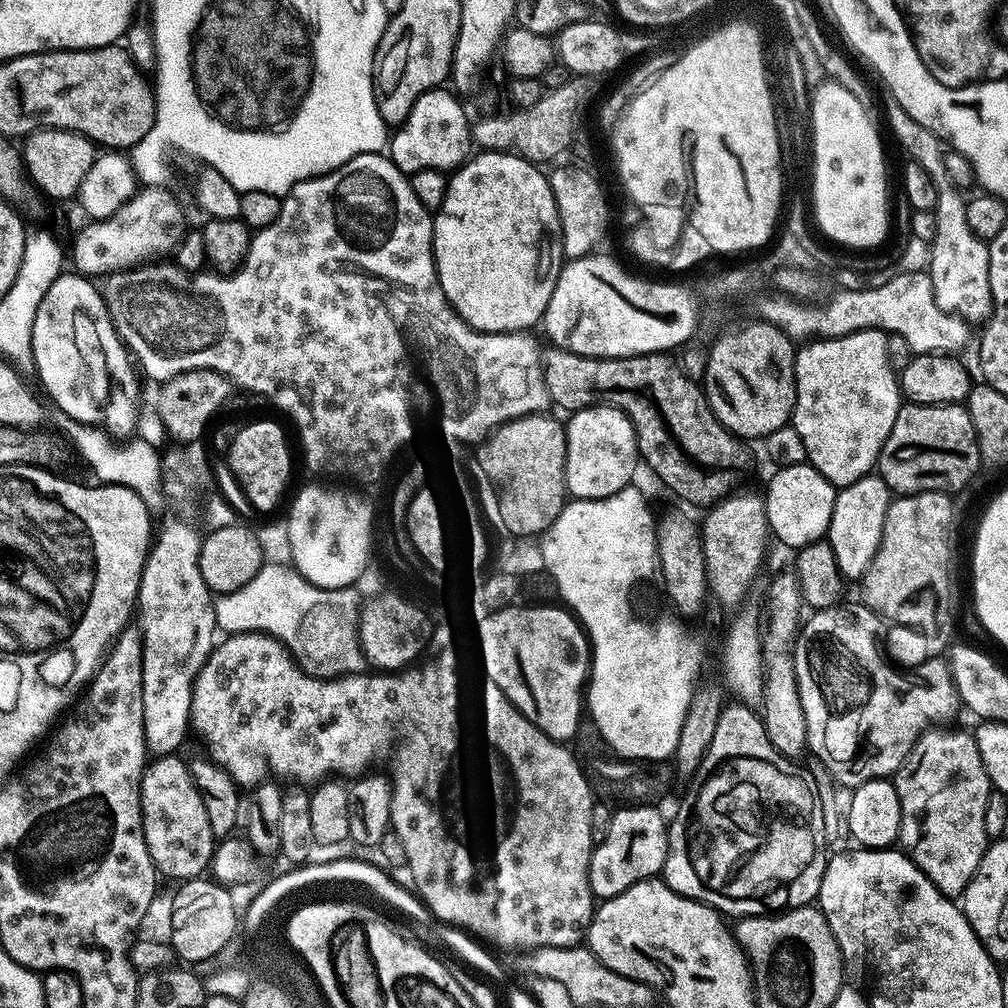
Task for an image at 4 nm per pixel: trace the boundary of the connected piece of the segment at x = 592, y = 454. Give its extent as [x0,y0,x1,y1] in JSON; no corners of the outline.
[566,404,638,500]

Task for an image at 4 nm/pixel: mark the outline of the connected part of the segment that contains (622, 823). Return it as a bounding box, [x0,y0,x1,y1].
[588,806,668,901]

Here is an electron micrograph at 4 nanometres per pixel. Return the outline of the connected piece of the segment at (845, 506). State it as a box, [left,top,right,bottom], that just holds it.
[826,474,894,581]

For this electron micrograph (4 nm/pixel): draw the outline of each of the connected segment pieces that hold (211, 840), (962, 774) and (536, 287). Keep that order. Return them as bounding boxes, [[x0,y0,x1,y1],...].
[[140,754,218,882],[894,726,994,898],[432,151,565,332]]

